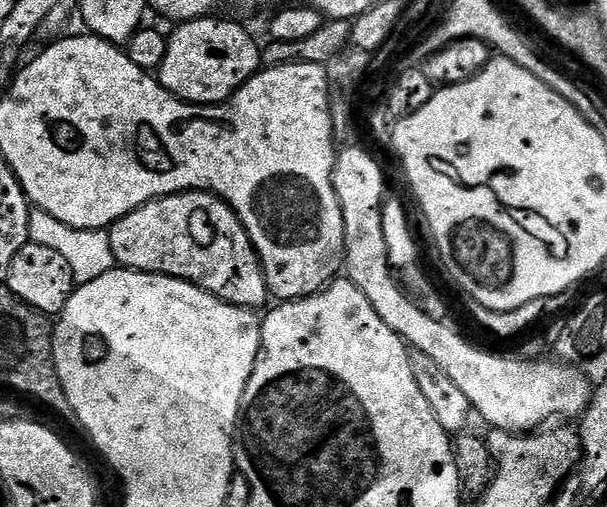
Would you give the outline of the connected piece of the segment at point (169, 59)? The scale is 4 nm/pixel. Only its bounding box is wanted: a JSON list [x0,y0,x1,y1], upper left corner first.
[156,18,263,103]

